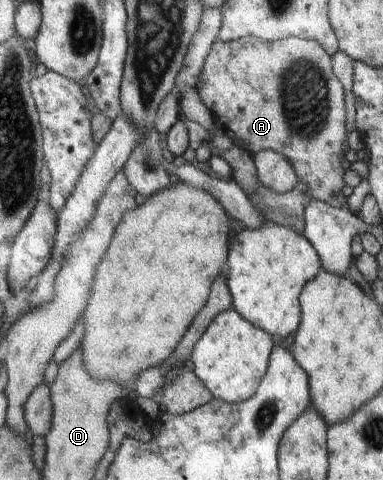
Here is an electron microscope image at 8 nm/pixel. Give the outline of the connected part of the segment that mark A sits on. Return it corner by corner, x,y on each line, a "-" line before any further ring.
246,35
231,41
217,38
211,46
197,87
203,105
213,114
224,133
249,155
270,149
284,155
293,166
298,180
308,185
312,199
333,207
347,206
342,193
345,183
340,164
341,148
347,136
344,89
333,74
332,58
319,43
288,37
274,42

